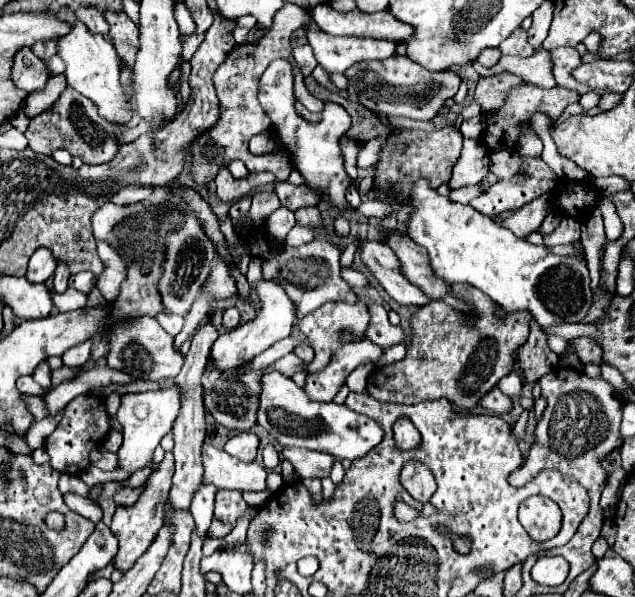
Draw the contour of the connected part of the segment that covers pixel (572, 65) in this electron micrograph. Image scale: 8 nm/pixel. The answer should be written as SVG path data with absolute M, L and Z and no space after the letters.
M573 47L553 49L553 51L551 51L551 61L553 61L553 75L555 75L555 79L557 79L557 85L575 89L575 91L579 91L579 94L595 92L602 97L610 93L607 89L593 89L587 85L583 85L583 83L579 83L579 81L571 75L571 71L581 65L581 57L579 57L579 53L577 53Z

